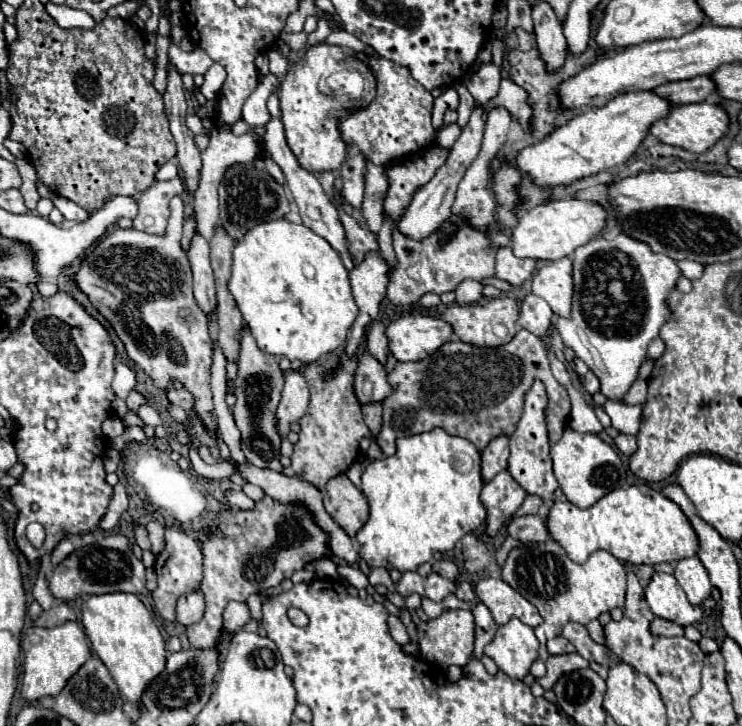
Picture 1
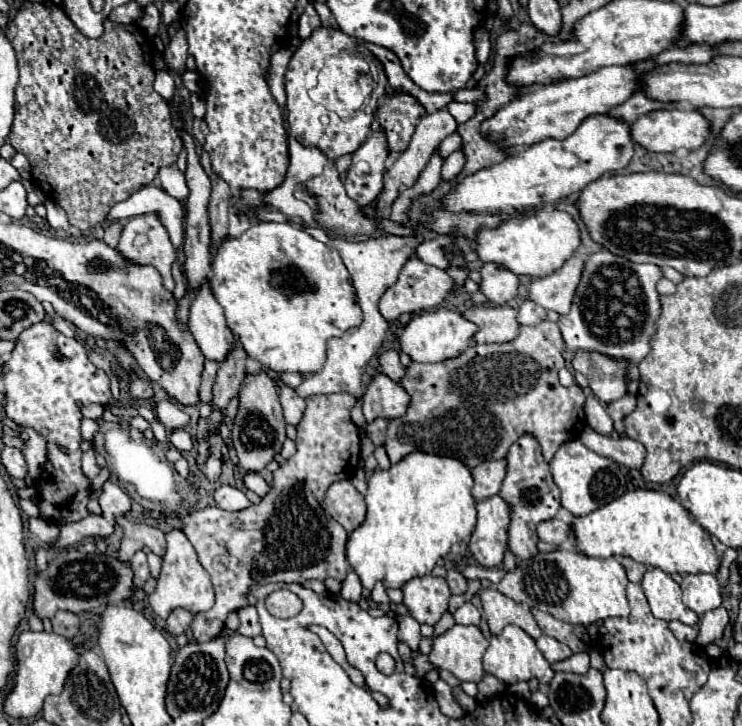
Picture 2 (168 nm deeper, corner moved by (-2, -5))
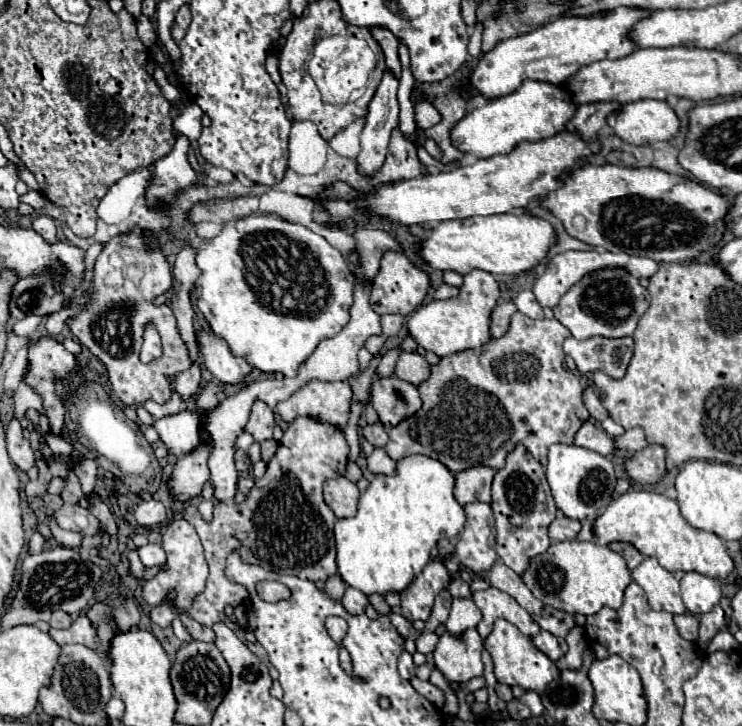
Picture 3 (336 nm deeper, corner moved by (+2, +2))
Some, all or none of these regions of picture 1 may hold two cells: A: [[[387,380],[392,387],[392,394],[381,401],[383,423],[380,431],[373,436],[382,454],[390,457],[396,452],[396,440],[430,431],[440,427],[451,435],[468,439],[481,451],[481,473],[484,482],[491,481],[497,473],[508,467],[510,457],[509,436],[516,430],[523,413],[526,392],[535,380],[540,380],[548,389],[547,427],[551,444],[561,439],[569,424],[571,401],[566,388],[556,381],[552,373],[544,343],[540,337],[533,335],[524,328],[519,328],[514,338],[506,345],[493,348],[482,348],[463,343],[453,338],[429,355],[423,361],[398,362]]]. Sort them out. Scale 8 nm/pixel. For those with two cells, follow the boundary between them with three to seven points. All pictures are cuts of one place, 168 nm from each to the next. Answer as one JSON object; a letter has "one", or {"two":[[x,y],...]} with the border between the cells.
{"A":{"two":[[508,436],[505,434],[495,436],[481,452]]}}

